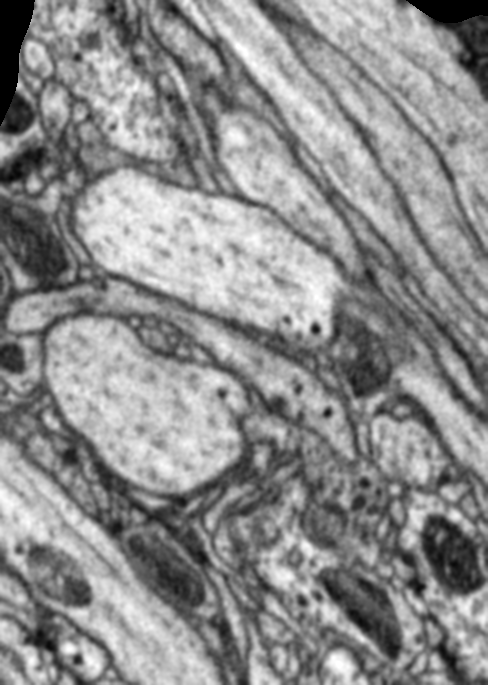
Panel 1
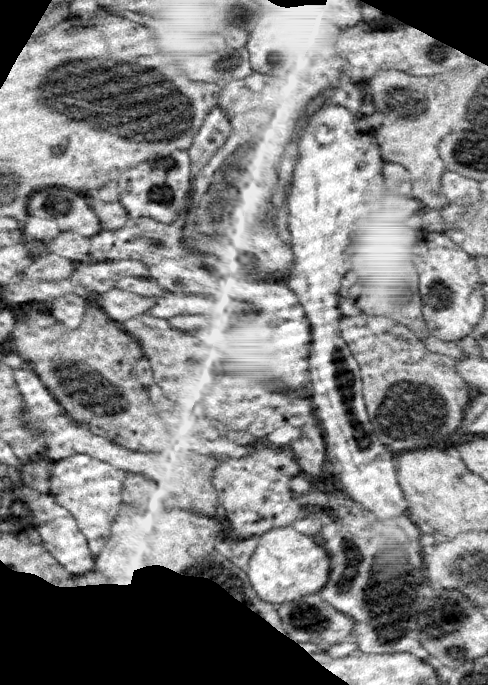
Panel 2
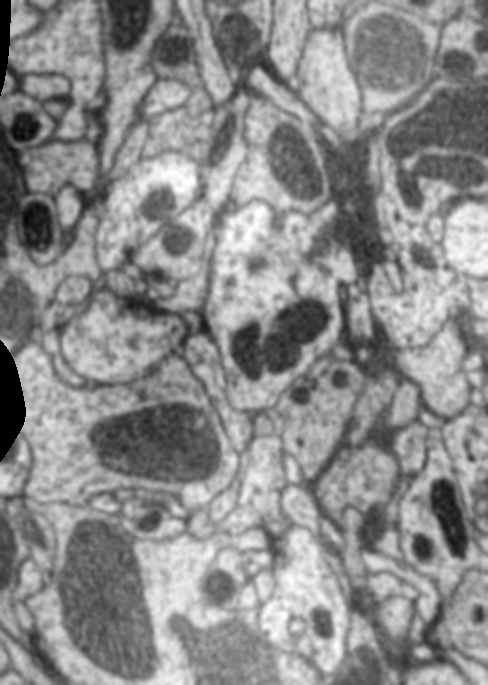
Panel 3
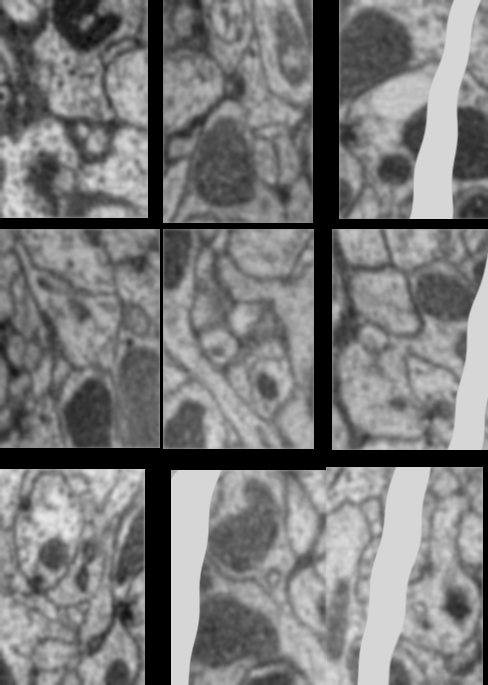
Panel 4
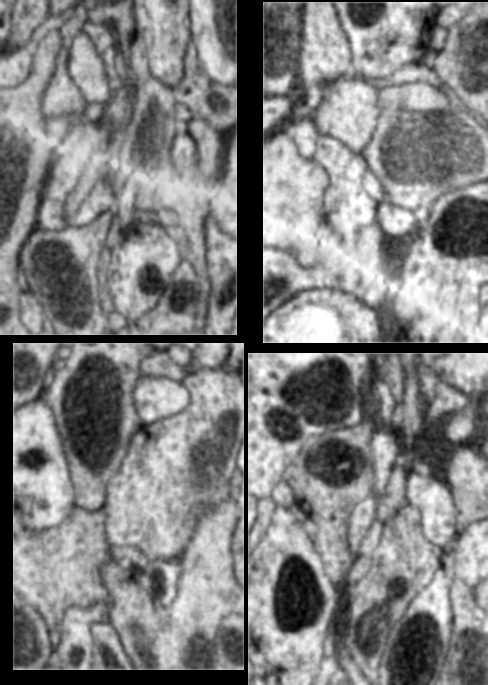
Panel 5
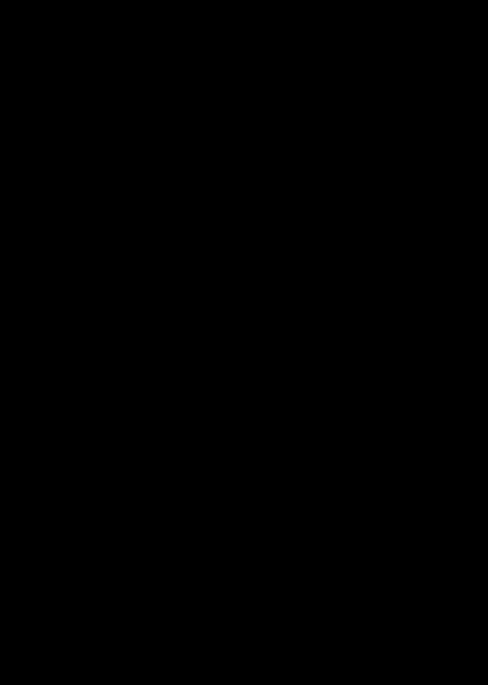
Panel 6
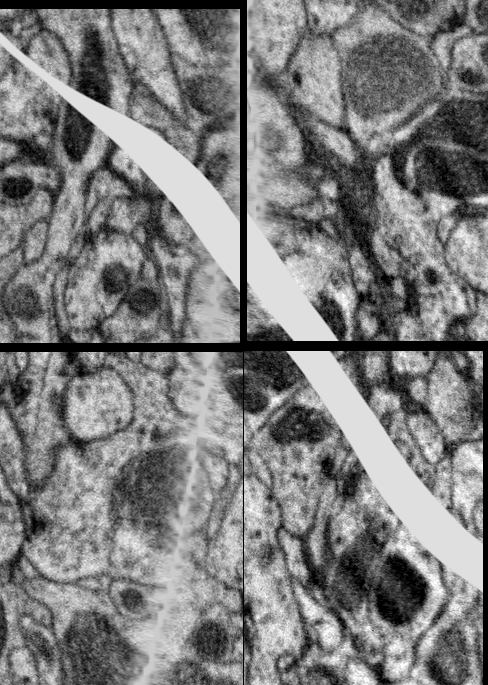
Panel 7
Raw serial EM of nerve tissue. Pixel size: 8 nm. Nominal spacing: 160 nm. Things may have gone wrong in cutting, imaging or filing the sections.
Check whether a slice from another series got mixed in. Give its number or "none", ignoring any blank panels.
1

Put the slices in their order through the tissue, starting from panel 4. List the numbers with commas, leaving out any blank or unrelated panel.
4, 5, 7, 3, 2

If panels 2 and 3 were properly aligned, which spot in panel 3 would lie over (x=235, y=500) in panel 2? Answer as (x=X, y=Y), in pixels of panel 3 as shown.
(x=427, y=299)

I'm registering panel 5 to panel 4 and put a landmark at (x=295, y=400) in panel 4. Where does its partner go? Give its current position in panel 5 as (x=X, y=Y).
(x=187, y=618)

